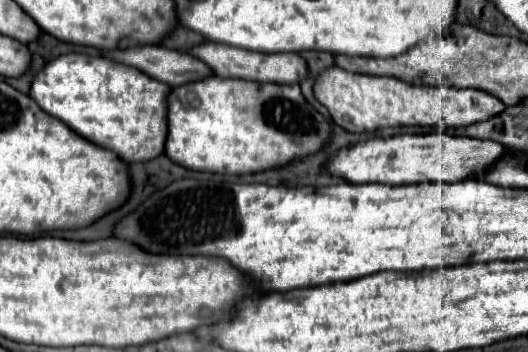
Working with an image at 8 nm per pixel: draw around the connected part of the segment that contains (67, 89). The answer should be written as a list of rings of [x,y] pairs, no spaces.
[[[83,53],[59,55],[35,73],[31,99],[51,117],[63,121],[83,139],[113,151],[125,163],[149,161],[163,153],[167,137],[167,93],[171,89],[133,67]]]

